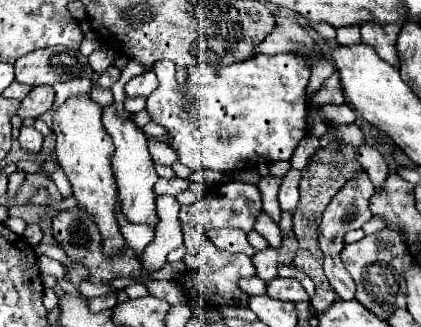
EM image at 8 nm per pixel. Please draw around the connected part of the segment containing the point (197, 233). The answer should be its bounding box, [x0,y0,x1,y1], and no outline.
[182,224,206,254]

